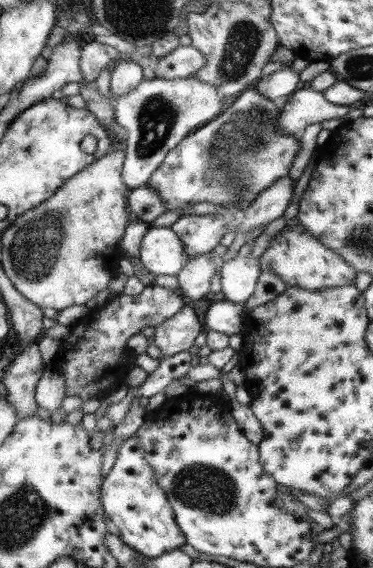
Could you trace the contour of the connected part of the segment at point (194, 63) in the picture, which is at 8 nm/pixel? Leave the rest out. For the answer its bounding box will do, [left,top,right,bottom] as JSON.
[154,44,205,79]

